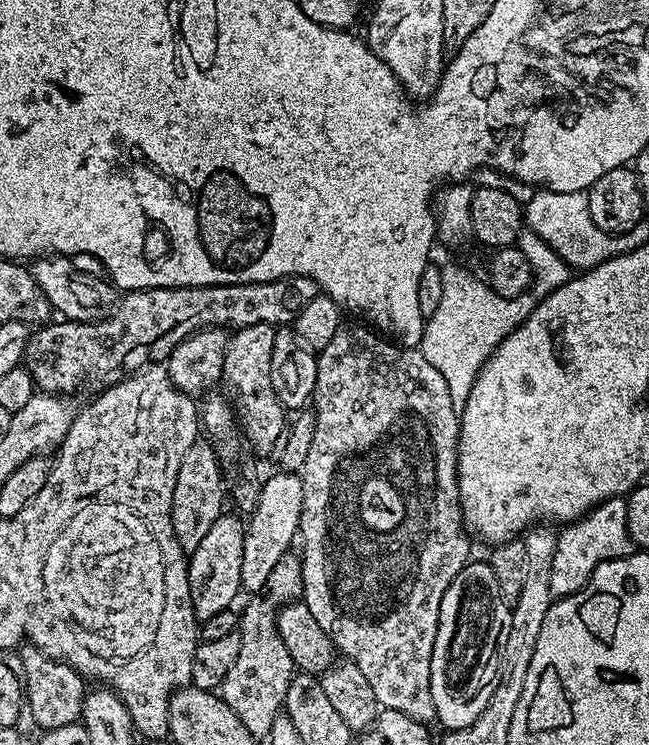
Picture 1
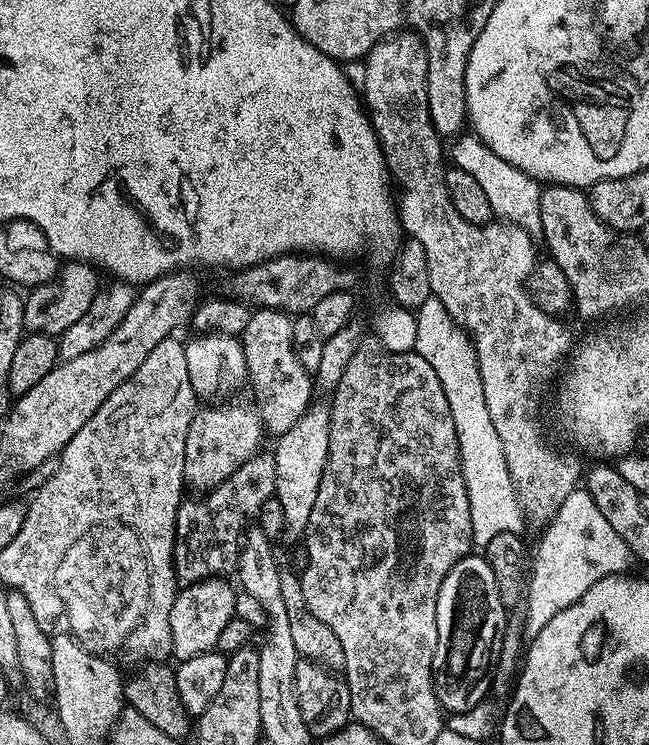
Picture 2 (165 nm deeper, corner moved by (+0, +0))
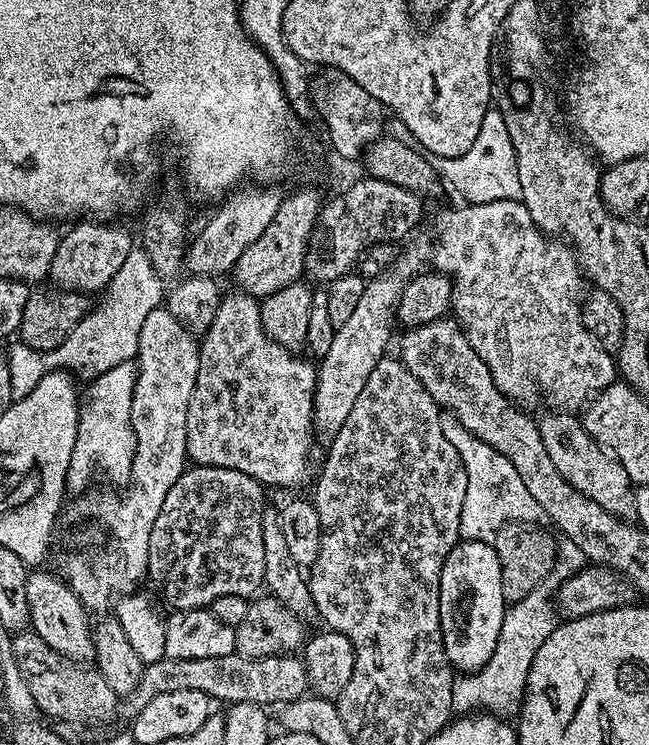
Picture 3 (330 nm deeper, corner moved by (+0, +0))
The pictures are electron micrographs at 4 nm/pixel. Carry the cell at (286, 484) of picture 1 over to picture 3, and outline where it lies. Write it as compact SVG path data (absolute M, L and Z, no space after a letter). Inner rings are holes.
M408 252L405 256L403 253L388 271L380 276L371 277L365 283L362 290L362 298L359 300L353 316L342 327L336 329L334 342L330 342L330 351L324 356L319 357L318 367L316 369L316 393L314 394L314 402L312 403L312 426L315 435L319 439L321 436L324 442L331 442L338 434L342 422L346 422L346 417L350 415L350 410L353 408L358 394L362 394L362 386L366 386L366 378L370 378L374 366L378 366L378 362L385 359L387 352L384 351L387 350L388 339L392 336L392 324L394 325L394 321L396 320L398 298L409 280L417 275L421 271L421 268L422 265L420 265L419 258L414 253Z

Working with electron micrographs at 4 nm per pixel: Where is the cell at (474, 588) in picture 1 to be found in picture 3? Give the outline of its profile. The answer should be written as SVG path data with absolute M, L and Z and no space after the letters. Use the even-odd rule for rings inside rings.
M483 538L461 539L454 550L450 550L440 575L442 642L446 658L457 673L479 672L486 662L490 662L490 654L494 654L494 646L498 644L505 611L502 566L498 566L495 547Z

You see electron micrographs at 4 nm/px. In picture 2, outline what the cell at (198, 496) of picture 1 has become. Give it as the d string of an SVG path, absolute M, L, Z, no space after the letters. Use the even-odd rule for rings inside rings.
M228 398L223 402L197 407L190 430L186 430L184 482L189 489L197 488L200 494L230 478L243 463L261 451L260 443L266 440L264 423L260 420L255 403L248 401L247 404L236 399L240 398Z

